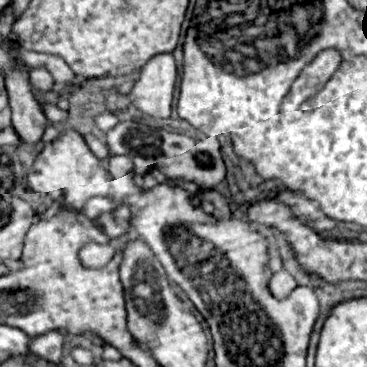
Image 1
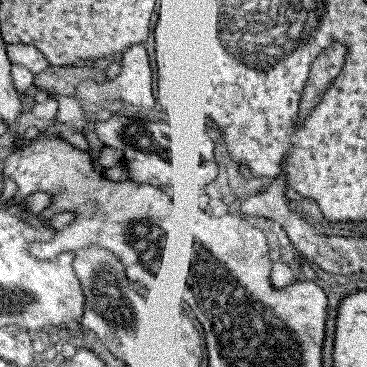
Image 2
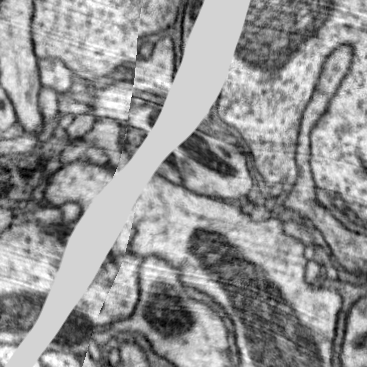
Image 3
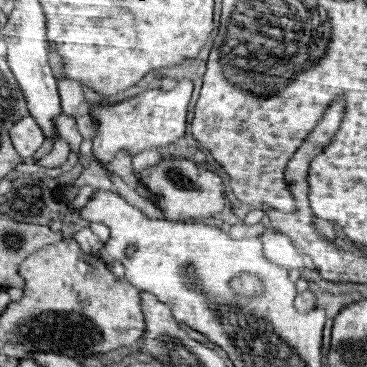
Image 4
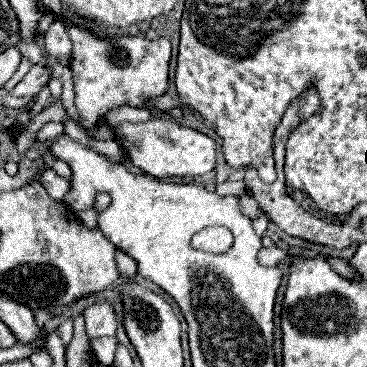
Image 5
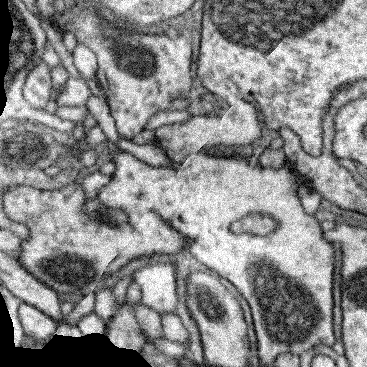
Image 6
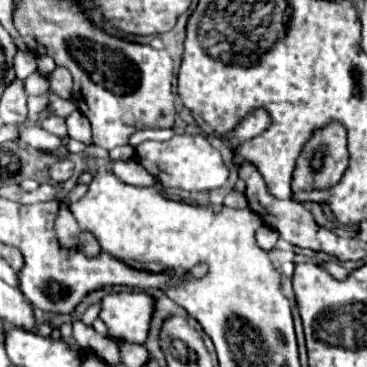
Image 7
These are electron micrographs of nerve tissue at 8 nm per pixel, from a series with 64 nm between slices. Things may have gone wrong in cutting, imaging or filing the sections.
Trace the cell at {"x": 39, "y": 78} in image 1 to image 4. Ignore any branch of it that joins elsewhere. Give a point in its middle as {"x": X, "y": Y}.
{"x": 67, "y": 127}

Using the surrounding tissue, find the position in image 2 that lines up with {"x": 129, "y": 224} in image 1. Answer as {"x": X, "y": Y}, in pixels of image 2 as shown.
{"x": 81, "y": 221}

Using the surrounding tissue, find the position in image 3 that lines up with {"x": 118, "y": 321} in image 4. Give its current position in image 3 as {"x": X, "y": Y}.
{"x": 118, "y": 291}

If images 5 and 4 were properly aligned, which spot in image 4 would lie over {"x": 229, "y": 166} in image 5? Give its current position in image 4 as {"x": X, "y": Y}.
{"x": 242, "y": 202}

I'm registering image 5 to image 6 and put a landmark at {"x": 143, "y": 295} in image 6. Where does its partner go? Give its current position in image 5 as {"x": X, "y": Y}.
{"x": 89, "y": 319}

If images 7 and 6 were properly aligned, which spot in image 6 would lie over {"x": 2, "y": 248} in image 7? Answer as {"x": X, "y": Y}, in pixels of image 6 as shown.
{"x": 15, "y": 225}

